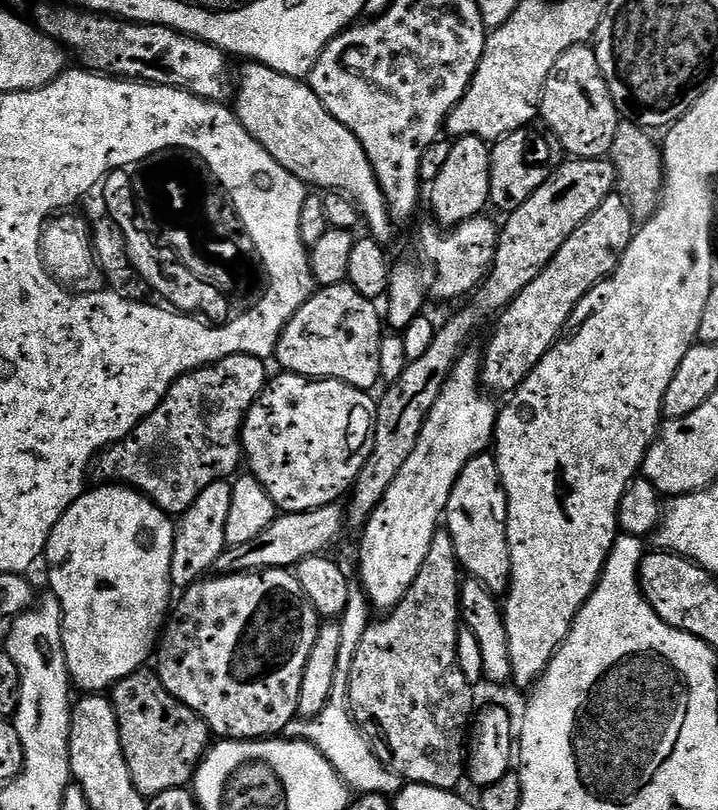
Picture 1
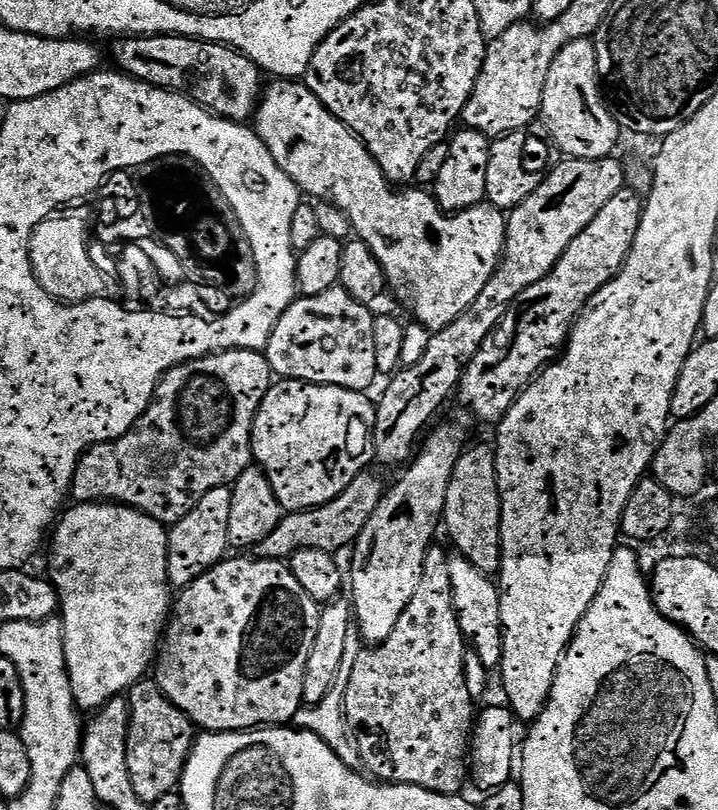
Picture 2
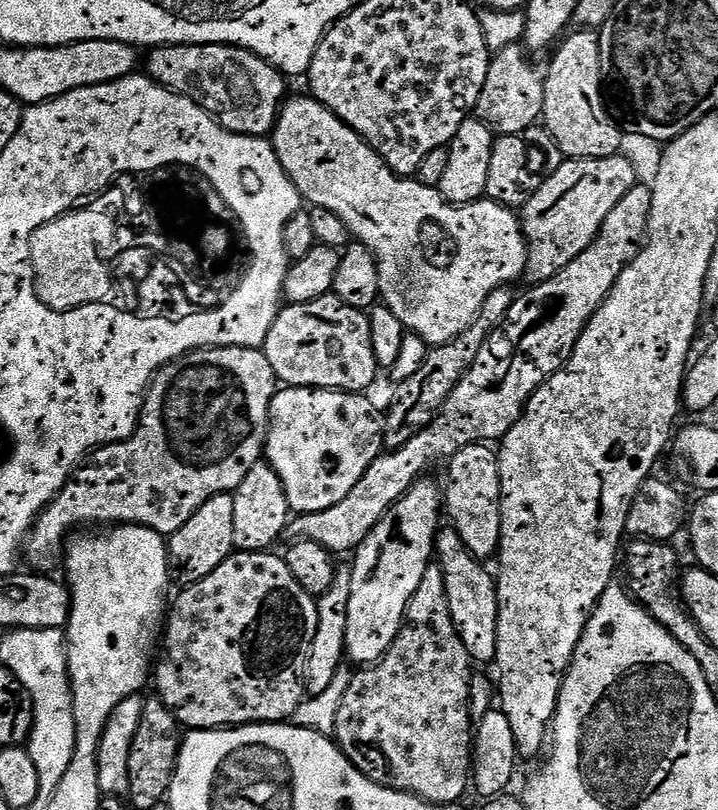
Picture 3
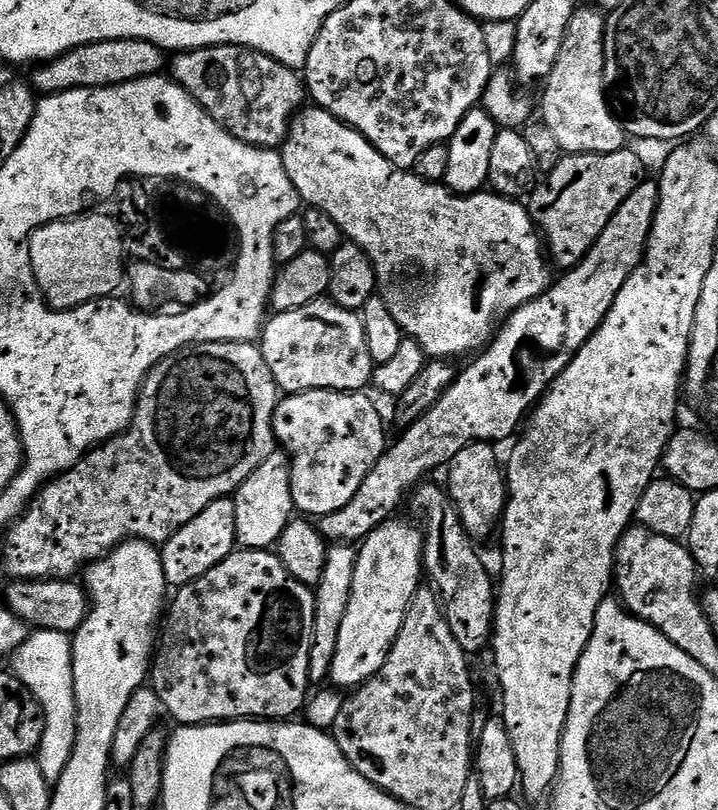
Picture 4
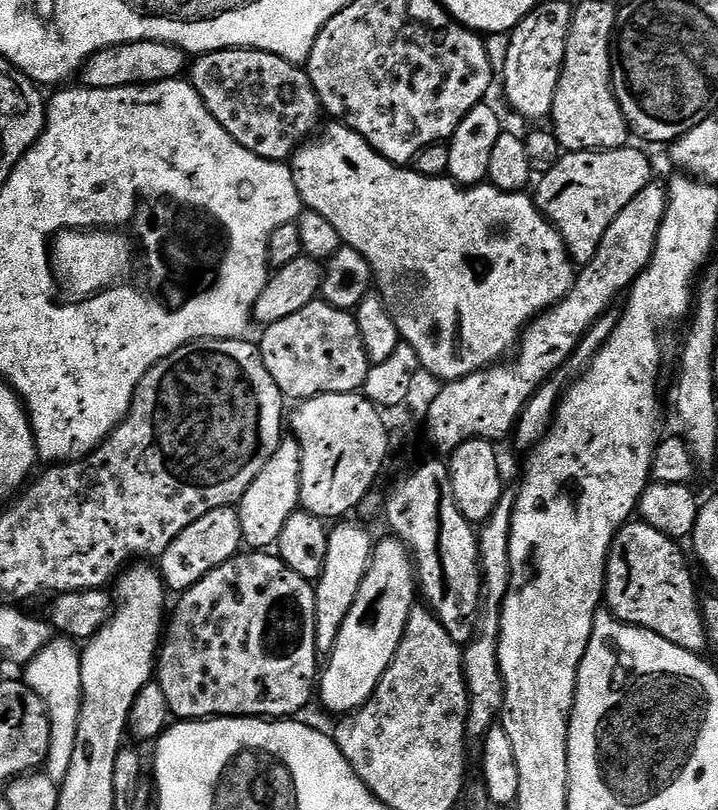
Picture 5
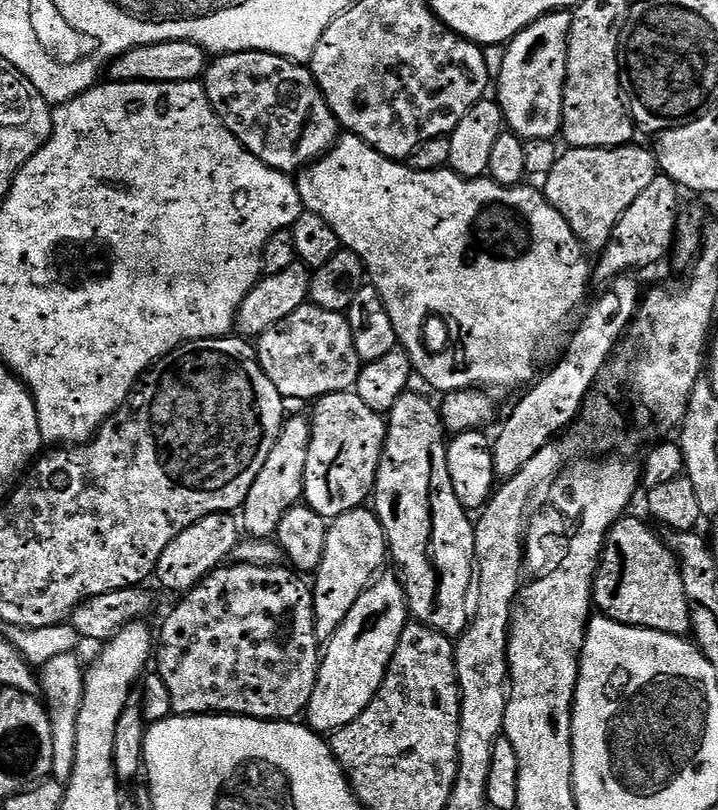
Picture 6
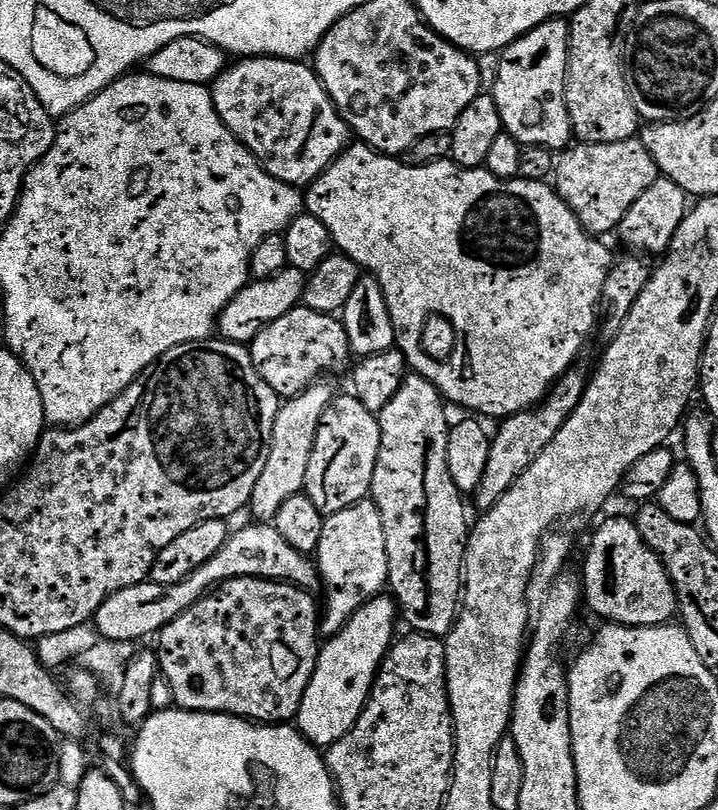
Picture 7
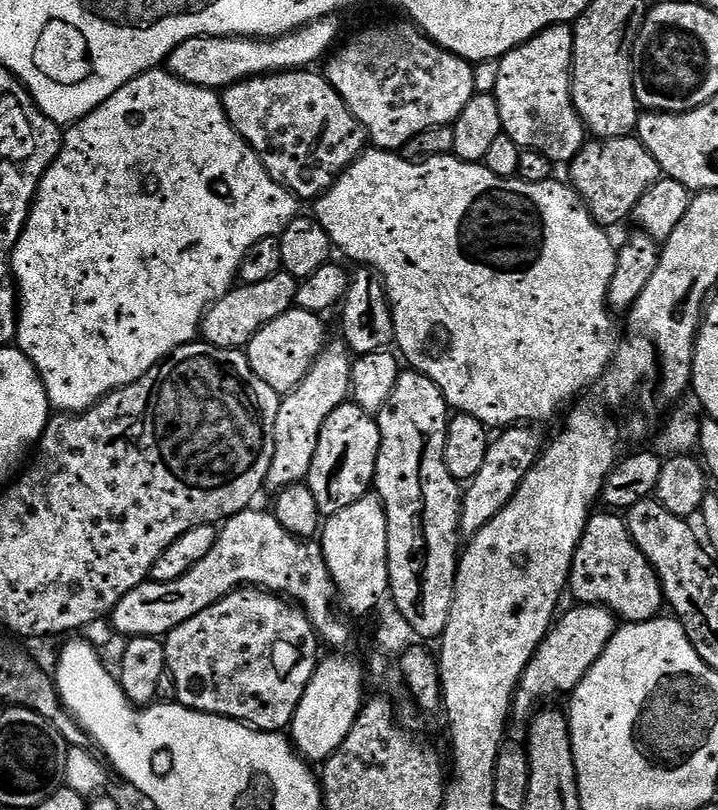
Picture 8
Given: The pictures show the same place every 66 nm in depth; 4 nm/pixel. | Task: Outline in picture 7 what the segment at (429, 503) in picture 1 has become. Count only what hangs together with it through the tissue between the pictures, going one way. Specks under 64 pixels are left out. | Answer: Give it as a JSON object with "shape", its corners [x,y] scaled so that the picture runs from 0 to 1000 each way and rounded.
{"shape":[[[540,733],[521,736],[496,754],[493,763],[487,763],[487,768],[482,768],[482,773],[474,781],[455,791],[457,796],[453,800],[450,796],[444,801],[440,826],[426,847],[426,857],[421,862],[418,875],[409,890],[415,902],[442,923],[447,926],[461,923],[465,916],[475,914],[499,891],[504,877],[513,870],[513,860],[518,857],[518,847],[524,843],[529,822],[553,784],[552,765],[554,770],[554,747],[550,740]]]}

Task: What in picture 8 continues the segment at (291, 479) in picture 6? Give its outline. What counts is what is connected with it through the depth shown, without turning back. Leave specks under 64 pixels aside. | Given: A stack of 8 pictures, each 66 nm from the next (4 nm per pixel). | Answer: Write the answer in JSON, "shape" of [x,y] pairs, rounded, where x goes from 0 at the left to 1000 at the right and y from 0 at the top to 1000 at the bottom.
{"shape":[[[478,423],[465,425],[453,428],[426,467],[421,467],[412,480],[400,485],[390,495],[387,516],[382,521],[382,565],[376,570],[370,594],[380,609],[390,607],[398,600],[428,594],[429,581],[437,570],[437,556],[443,556],[443,541],[448,536],[454,516],[460,516],[460,511],[465,511],[465,506],[471,506],[471,501],[486,493],[490,481],[487,435]]]}

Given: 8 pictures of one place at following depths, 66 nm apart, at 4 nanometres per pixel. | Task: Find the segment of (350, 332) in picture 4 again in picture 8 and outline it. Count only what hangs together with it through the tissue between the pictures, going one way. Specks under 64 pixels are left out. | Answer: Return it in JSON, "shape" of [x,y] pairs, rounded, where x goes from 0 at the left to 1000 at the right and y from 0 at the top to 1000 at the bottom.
{"shape":[[[408,378],[398,388],[382,393],[382,398],[365,402],[343,431],[348,457],[354,457],[376,481],[391,486],[411,481],[458,423],[457,405],[446,395],[450,394],[442,386]]]}

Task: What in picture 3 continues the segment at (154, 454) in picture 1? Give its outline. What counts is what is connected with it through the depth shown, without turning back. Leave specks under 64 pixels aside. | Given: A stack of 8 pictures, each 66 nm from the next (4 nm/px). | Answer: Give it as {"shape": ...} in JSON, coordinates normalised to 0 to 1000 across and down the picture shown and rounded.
{"shape":[[[279,430],[274,435],[262,435],[256,440],[249,440],[247,444],[240,444],[228,454],[224,454],[212,467],[212,473],[206,475],[205,484],[201,485],[201,500],[195,507],[195,519],[189,523],[187,536],[181,541],[167,543],[163,548],[146,548],[130,557],[100,584],[100,589],[86,600],[81,611],[61,626],[61,631],[52,637],[45,646],[45,654],[36,663],[36,691],[46,696],[43,700],[52,707],[67,709],[72,700],[82,698],[86,691],[86,678],[96,665],[99,654],[104,647],[111,647],[116,642],[156,642],[150,644],[177,644],[180,647],[196,647],[199,652],[208,652],[223,658],[233,664],[241,662],[281,623],[292,615],[311,612],[329,606],[329,601],[348,585],[348,580],[355,573],[364,572],[368,563],[368,551],[373,541],[373,507],[376,496],[383,491],[387,483],[387,470],[376,447],[368,441],[366,433],[361,430]]]}

